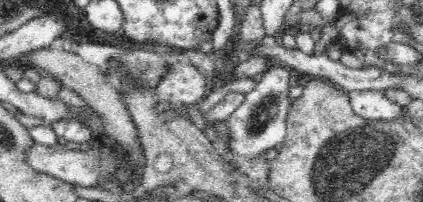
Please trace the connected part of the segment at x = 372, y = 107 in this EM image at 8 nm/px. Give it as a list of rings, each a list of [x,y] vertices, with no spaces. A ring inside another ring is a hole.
[[[354,91],[348,92],[352,110],[360,117],[382,121],[397,119],[402,115],[402,108],[386,97],[386,91]]]

